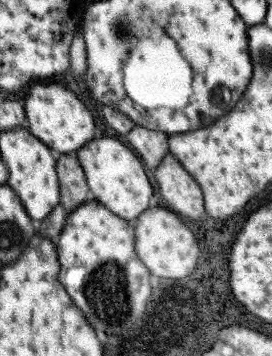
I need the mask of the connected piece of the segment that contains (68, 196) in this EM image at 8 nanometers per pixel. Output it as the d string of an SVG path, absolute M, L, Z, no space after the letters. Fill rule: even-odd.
M73 154L56 155L55 172L59 184L59 204L66 211L92 199L82 168Z

